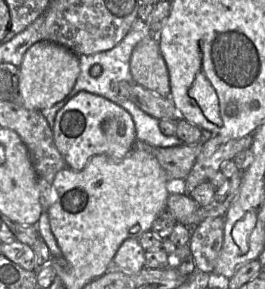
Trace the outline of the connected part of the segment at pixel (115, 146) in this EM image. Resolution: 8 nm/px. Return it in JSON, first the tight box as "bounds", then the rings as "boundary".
{"bounds":[53,91,136,171],"boundary":[[[81,91],[57,113],[53,136],[67,167],[82,171],[94,156],[107,155],[114,161],[123,160],[135,149],[136,128],[132,116],[123,107],[99,95]]]}

